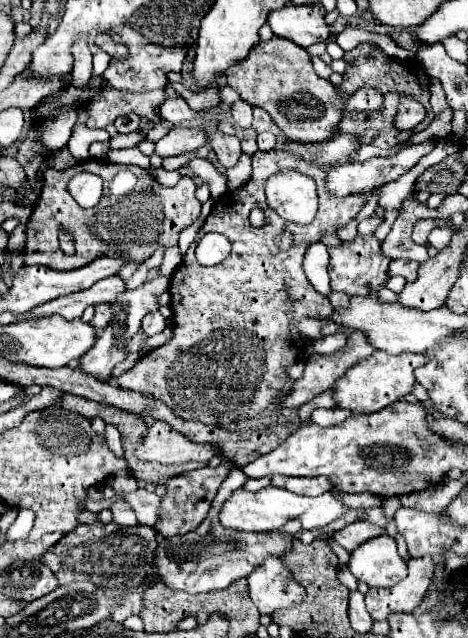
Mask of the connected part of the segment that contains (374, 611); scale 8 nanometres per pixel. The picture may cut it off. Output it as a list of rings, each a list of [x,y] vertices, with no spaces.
[[[411,558],[409,574],[393,588],[369,588],[365,594],[367,612],[373,620],[387,620],[393,612],[413,612],[421,600],[433,578],[433,562],[431,558]]]

